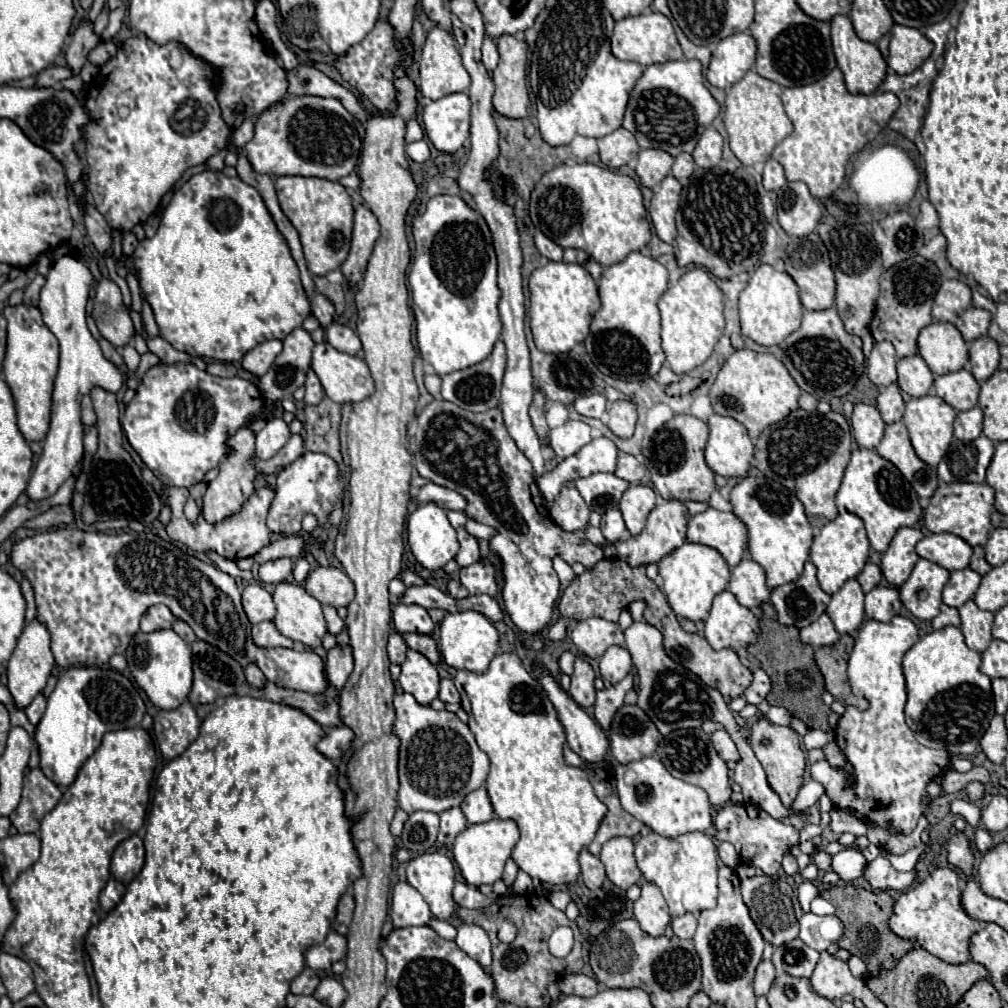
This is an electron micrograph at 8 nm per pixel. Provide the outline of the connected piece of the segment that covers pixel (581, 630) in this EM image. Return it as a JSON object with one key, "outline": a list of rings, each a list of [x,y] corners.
{"outline":[[[593,616],[593,618],[581,620],[575,626],[571,640],[583,654],[603,656],[603,652],[609,646],[613,646],[613,644],[623,646],[623,630],[619,628],[617,622],[609,622],[605,618]]]}

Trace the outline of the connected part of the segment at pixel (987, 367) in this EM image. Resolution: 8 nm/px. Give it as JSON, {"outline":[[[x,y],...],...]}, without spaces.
{"outline":[[[981,336],[969,348],[971,372],[979,382],[987,380],[997,370],[999,358],[1001,358],[999,356],[999,344],[989,336]]]}

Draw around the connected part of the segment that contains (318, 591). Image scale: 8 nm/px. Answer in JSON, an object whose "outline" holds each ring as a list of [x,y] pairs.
{"outline":[[[317,566],[305,580],[305,590],[315,596],[321,604],[347,606],[355,598],[355,586],[349,576],[339,568]]]}

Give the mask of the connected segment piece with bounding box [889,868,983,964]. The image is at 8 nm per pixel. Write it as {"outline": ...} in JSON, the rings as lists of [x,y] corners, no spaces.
{"outline":[[[939,868],[921,884],[901,894],[895,902],[889,926],[897,936],[911,940],[915,946],[925,948],[933,956],[949,964],[963,964],[971,958],[969,938],[983,928],[983,922],[973,920],[967,912],[963,912],[957,872],[951,868]]]}

